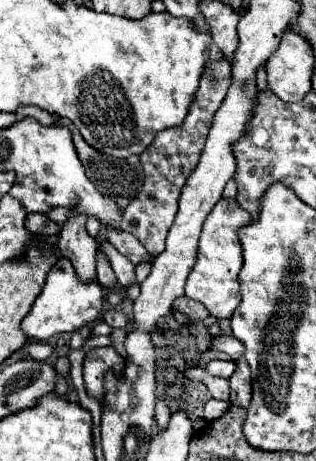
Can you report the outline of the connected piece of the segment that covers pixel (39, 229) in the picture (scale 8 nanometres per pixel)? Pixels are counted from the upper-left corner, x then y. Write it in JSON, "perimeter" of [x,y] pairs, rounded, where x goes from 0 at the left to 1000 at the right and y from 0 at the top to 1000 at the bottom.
{"perimeter":[[[82,466],[82,497],[108,510],[184,510],[190,492],[165,484],[146,466]]]}

